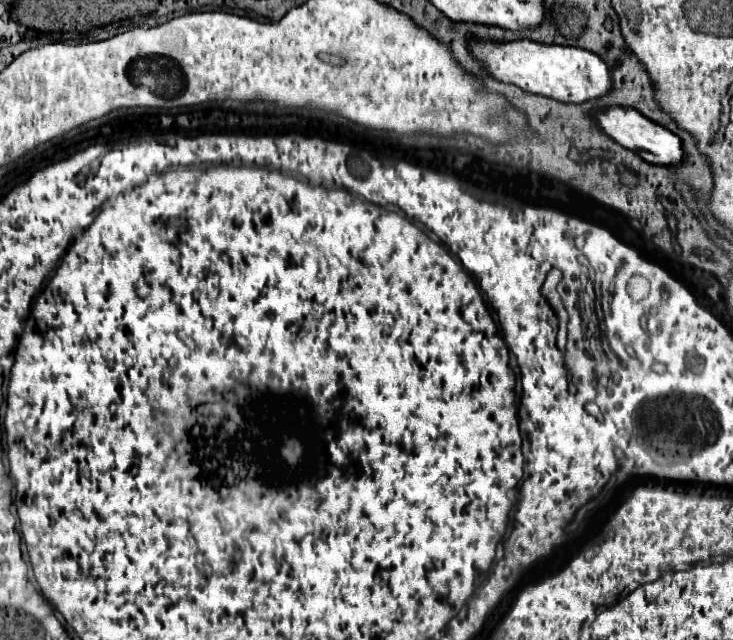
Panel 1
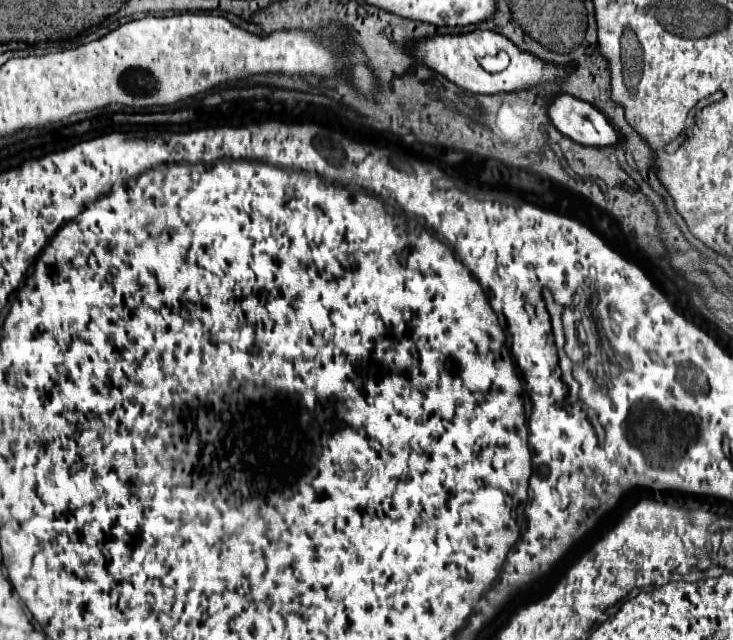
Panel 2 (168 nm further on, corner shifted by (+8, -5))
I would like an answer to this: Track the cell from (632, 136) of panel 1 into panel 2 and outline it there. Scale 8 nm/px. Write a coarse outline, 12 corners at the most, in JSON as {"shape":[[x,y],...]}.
{"shape":[[570,94],[546,110],[556,130],[584,146],[610,146],[608,118]]}

